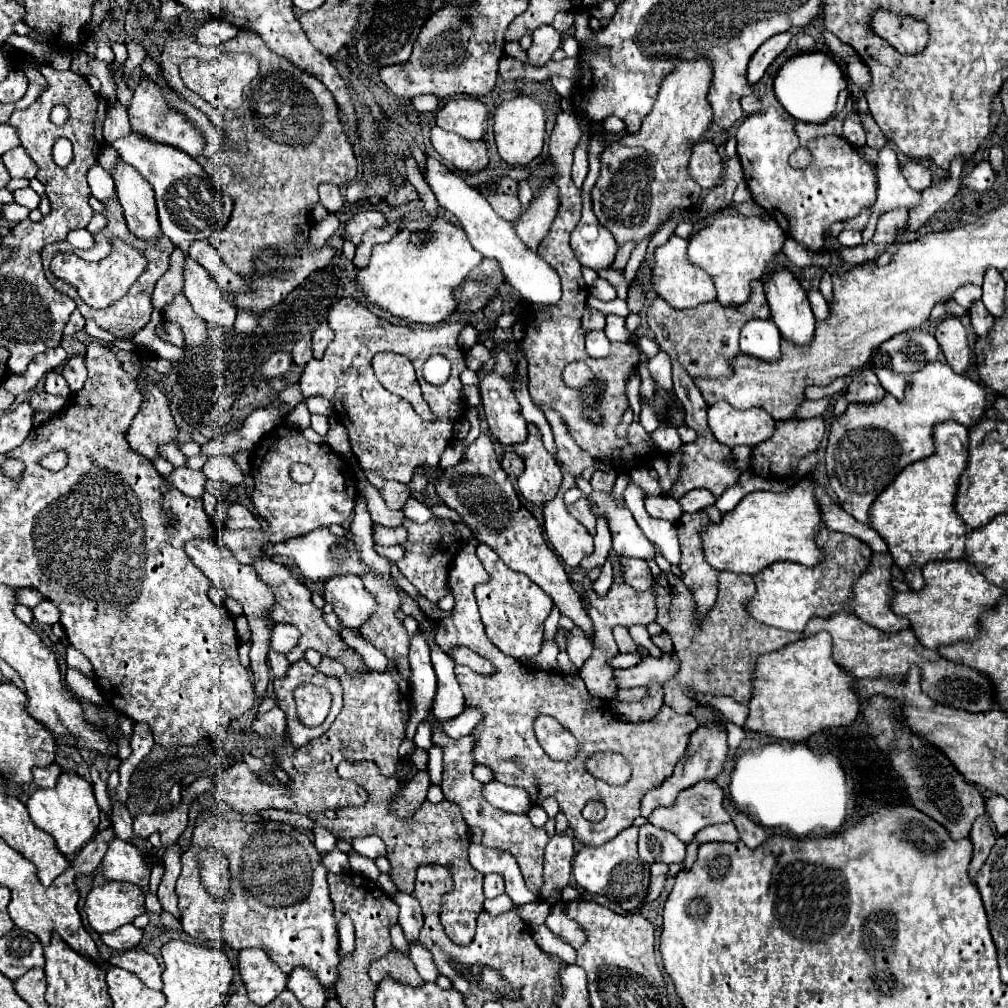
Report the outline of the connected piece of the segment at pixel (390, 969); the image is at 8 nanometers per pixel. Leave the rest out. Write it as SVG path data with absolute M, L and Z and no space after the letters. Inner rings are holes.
M389 952L389 956L383 956L379 960L373 962L373 966L369 968L369 976L373 982L381 982L385 976L395 978L401 984L409 984L409 986L421 986L421 976L417 974L411 958L399 954L399 952Z

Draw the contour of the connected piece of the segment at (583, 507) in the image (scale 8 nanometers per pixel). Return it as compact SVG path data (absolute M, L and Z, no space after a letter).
M581 497L571 504L571 506L567 506L567 508L569 508L571 516L573 516L575 520L579 520L579 522L587 528L589 534L595 536L595 516L593 516L593 512L591 512L591 508L589 508L587 498Z

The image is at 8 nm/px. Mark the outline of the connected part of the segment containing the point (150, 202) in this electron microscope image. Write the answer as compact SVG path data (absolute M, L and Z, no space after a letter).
M117 160L111 176L115 180L117 200L125 212L129 230L139 238L153 242L159 234L153 188L123 160Z

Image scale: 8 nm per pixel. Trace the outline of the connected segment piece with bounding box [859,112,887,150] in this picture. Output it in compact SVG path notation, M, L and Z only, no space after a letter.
M859 112L859 118L861 118L861 124L867 134L867 146L881 150L887 144L887 140L885 140L885 134L881 132L881 128L877 126L877 122L873 120L873 116L869 112Z

